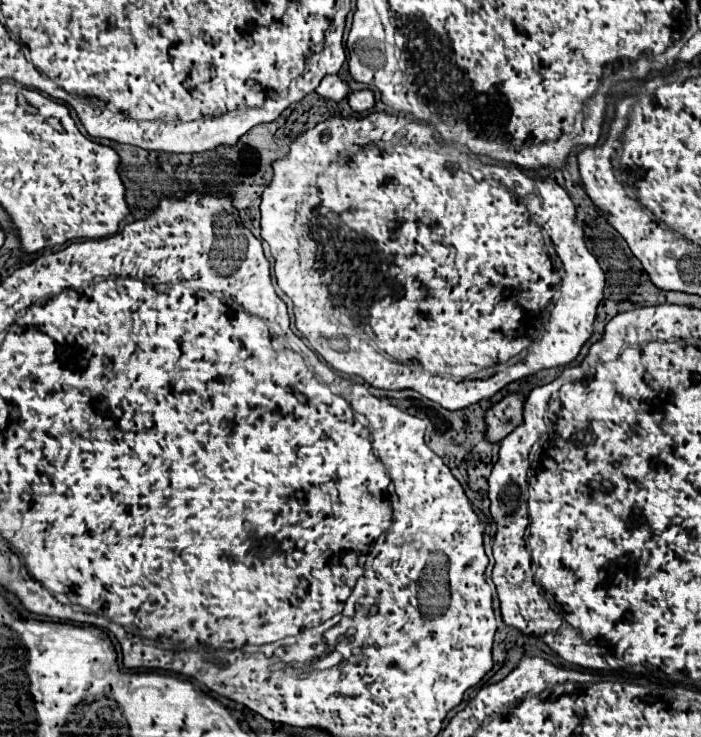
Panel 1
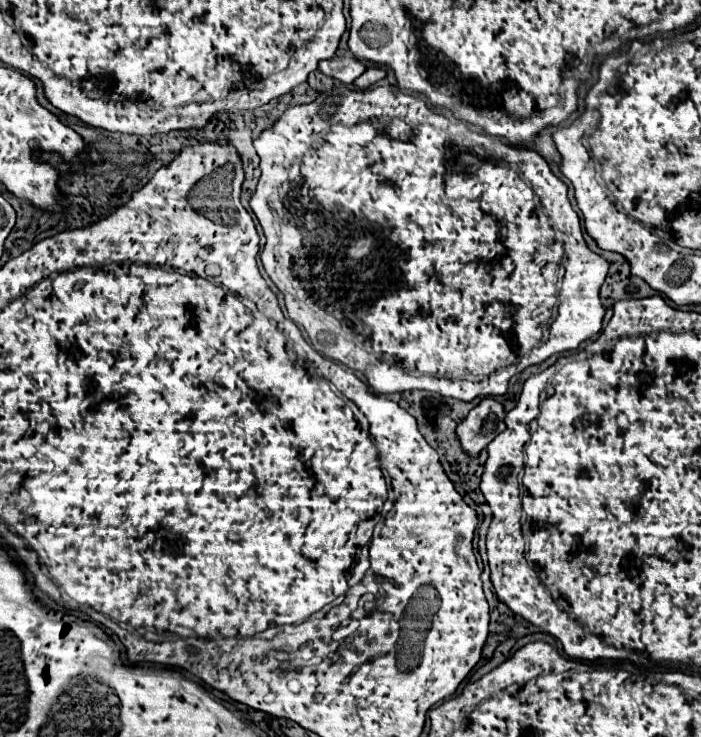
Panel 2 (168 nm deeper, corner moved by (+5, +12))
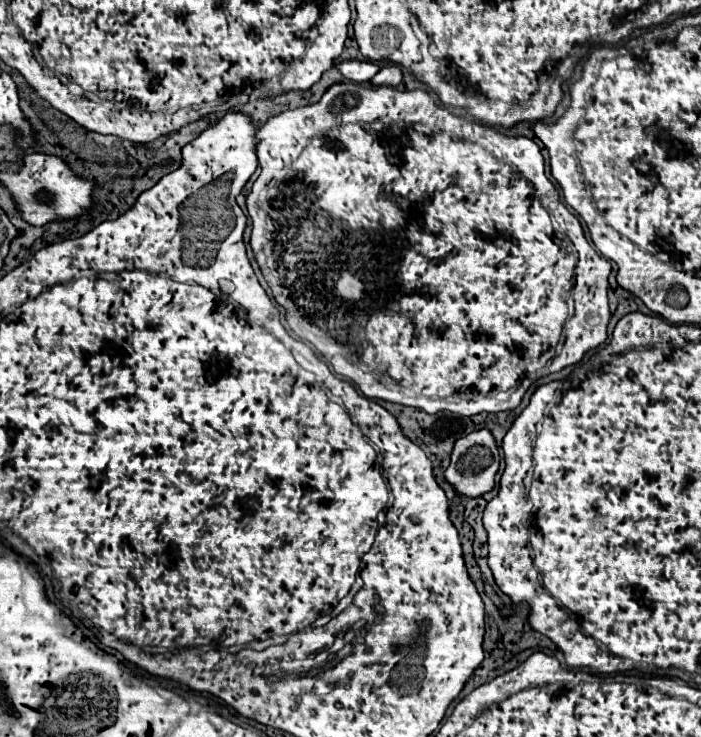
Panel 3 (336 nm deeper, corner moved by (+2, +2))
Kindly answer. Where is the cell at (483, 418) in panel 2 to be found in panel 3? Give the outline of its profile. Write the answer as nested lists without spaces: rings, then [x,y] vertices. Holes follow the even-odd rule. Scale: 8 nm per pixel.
[[[483,428],[483,430],[467,434],[467,436],[461,436],[455,442],[455,448],[451,452],[451,462],[445,468],[443,478],[445,478],[445,482],[449,482],[453,486],[455,494],[467,496],[467,498],[479,498],[485,492],[493,490],[495,474],[499,470],[499,462],[501,462],[501,458],[499,458],[497,444],[495,444],[491,432]]]

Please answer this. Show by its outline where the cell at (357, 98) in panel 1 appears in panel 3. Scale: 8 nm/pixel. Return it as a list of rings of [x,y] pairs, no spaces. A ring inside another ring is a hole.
[[[383,66],[379,70],[379,74],[375,74],[375,78],[371,80],[371,84],[379,84],[379,86],[399,86],[403,80],[403,72],[397,66]]]

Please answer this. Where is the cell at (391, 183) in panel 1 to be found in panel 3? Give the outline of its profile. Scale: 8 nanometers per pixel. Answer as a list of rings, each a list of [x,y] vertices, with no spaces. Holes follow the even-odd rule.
[[[333,84],[333,86],[321,96],[319,102],[301,106],[301,108],[295,108],[295,110],[285,110],[285,112],[281,112],[281,114],[277,114],[277,116],[271,116],[271,118],[259,128],[259,132],[257,132],[257,138],[259,138],[259,144],[257,144],[257,158],[259,158],[261,174],[259,174],[259,178],[253,182],[251,192],[247,194],[247,212],[249,212],[249,218],[251,218],[251,222],[253,222],[253,230],[251,230],[249,244],[251,244],[251,250],[253,250],[253,254],[255,254],[255,260],[257,260],[259,268],[261,268],[261,272],[263,272],[263,276],[265,276],[265,282],[269,284],[269,288],[271,288],[271,292],[273,292],[275,302],[277,302],[279,306],[283,306],[285,312],[287,312],[285,318],[287,318],[287,324],[291,326],[291,330],[293,330],[301,340],[313,344],[315,350],[333,366],[335,374],[339,374],[339,376],[343,376],[345,380],[353,382],[367,398],[371,398],[371,400],[395,402],[395,404],[403,404],[403,406],[413,406],[413,408],[419,408],[419,410],[423,410],[423,412],[427,412],[427,414],[437,414],[437,412],[445,412],[445,410],[447,410],[447,412],[455,412],[455,414],[461,414],[461,416],[475,416],[475,414],[481,414],[481,412],[513,410],[513,408],[519,406],[523,394],[527,392],[525,388],[529,388],[529,384],[521,384],[521,382],[525,382],[525,380],[537,376],[539,370],[543,370],[543,376],[545,376],[545,374],[559,372],[559,370],[563,370],[565,366],[577,364],[577,362],[583,358],[583,354],[585,354],[587,350],[593,350],[593,348],[601,346],[601,344],[607,340],[607,324],[609,324],[609,318],[611,318],[609,302],[607,302],[607,290],[609,290],[607,278],[609,278],[609,274],[611,274],[611,264],[609,264],[603,256],[599,256],[599,254],[589,246],[589,242],[585,240],[581,222],[575,218],[573,212],[567,210],[565,204],[561,204],[561,198],[559,198],[557,188],[555,188],[555,186],[549,182],[549,178],[545,176],[543,156],[541,156],[541,152],[539,152],[539,146],[537,146],[533,140],[529,140],[529,138],[525,138],[525,136],[507,136],[507,134],[501,134],[501,132],[495,130],[497,126],[485,126],[484,123],[474,117],[473,119],[478,122],[469,122],[469,120],[461,118],[462,109],[465,110],[464,108],[454,106],[449,106],[449,108],[447,108],[448,106],[446,105],[438,106],[437,102],[433,100],[433,96],[437,96],[437,94],[425,84],[423,84],[422,88],[419,88],[419,90],[397,90],[397,88],[391,88],[391,86]],[[345,272],[351,272],[351,276],[355,276],[359,282],[363,282],[363,296],[361,296],[359,300],[345,300],[345,298],[341,298],[341,296],[337,294],[337,290],[335,290],[335,278],[337,278],[337,276],[343,276]],[[569,298],[573,298],[573,302],[575,302],[575,314],[569,318],[569,326],[563,328],[563,326],[565,326],[565,320],[567,320],[567,316],[569,316],[569,306],[567,306]],[[381,308],[383,308],[383,324],[373,324],[373,322],[377,322],[375,314],[377,314]],[[561,334],[567,334],[567,338],[563,340],[563,350],[559,350],[559,354],[557,354],[557,344],[559,344],[559,340],[561,340]],[[359,354],[371,354],[371,358],[375,358],[375,362],[363,362],[363,358],[359,358]]]

